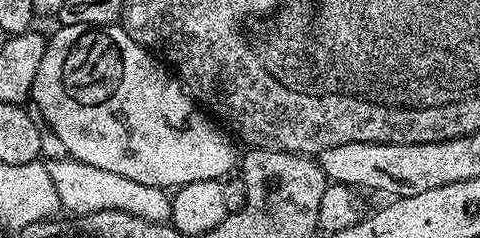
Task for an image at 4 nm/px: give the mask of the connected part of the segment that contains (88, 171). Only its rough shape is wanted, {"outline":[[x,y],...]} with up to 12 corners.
{"outline":[[70,156],[46,163],[61,207],[171,221],[172,195]]}

